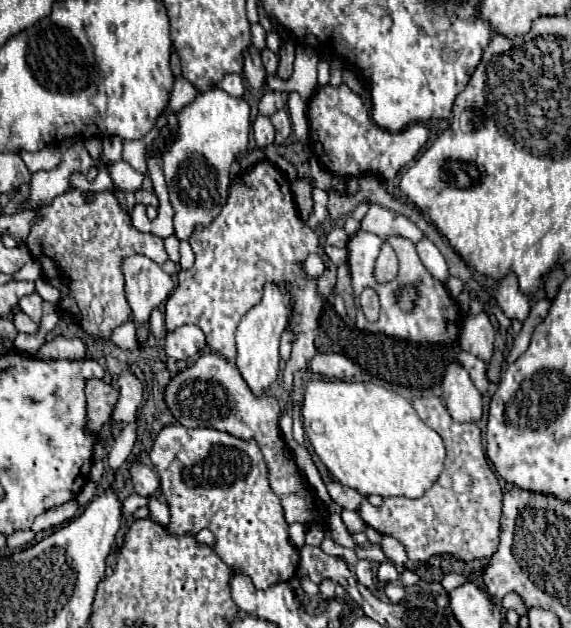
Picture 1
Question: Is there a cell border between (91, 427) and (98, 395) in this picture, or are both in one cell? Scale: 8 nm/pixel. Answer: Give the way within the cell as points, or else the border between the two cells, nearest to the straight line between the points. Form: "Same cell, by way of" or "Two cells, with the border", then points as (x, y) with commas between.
Same cell, by way of (102, 413)

